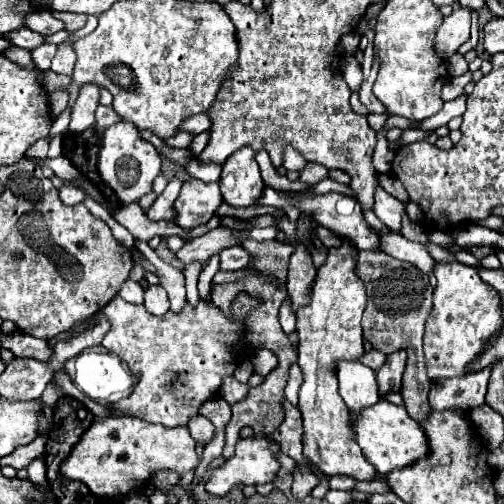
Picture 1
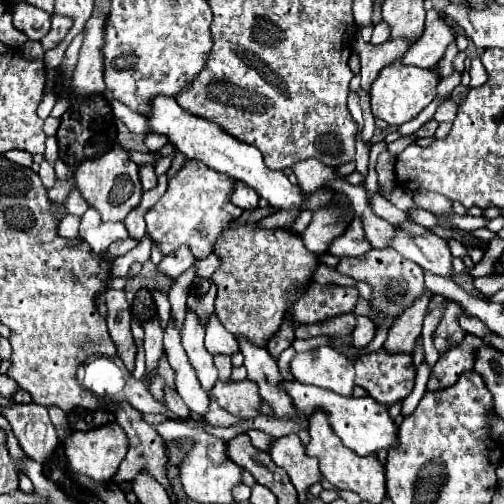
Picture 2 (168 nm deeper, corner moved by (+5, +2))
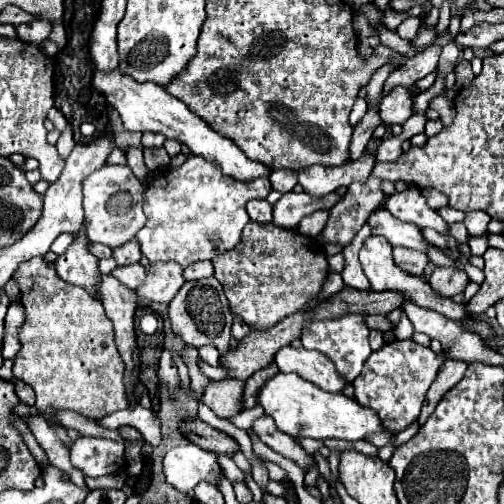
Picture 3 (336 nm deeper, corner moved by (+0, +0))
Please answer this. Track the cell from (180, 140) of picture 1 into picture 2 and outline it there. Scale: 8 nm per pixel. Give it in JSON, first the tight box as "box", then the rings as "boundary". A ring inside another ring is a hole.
{"box":[144,132,168,152],"boundary":[[[148,132],[148,134],[146,134],[146,138],[144,138],[144,144],[148,146],[148,150],[150,150],[150,152],[156,152],[156,150],[160,150],[164,144],[168,144],[168,140],[166,140],[166,136],[162,136],[162,134]]]}

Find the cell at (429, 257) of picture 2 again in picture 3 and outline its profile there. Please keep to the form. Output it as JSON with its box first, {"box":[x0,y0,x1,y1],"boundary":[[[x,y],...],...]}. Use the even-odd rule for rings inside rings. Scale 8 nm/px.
{"box":[367,208,431,254],"boundary":[[[385,208],[375,210],[367,222],[371,224],[373,234],[387,238],[391,246],[403,246],[403,248],[411,248],[411,250],[417,250],[423,254],[427,254],[431,248],[431,244],[423,238],[421,230],[415,224],[407,224],[407,222],[397,220]]]}

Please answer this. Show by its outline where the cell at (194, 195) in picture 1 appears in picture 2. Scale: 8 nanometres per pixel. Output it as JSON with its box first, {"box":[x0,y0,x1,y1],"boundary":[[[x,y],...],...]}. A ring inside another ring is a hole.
{"box":[144,160,242,260],"boundary":[[[186,160],[180,172],[168,180],[164,196],[144,214],[146,234],[154,244],[158,244],[164,256],[176,252],[180,246],[188,246],[194,258],[202,260],[212,254],[218,234],[242,214],[242,210],[230,202],[232,192],[234,178],[226,178],[226,174],[218,174],[208,166],[202,166],[200,160]]]}

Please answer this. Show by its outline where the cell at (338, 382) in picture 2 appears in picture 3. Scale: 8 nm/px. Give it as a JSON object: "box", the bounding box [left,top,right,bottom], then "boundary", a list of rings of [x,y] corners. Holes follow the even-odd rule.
{"box":[275,346,349,392],"boundary":[[[285,346],[275,354],[275,364],[281,372],[295,372],[325,392],[343,392],[349,384],[343,376],[339,376],[333,360],[323,352]]]}

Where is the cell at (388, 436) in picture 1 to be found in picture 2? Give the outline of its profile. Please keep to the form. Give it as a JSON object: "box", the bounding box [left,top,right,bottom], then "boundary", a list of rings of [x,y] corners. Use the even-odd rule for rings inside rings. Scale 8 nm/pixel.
{"box":[280,380,398,456],"boundary":[[[282,380],[280,386],[292,398],[296,414],[310,418],[316,410],[322,410],[328,416],[328,422],[330,422],[334,434],[340,436],[340,440],[360,456],[376,454],[382,448],[390,450],[398,444],[396,426],[394,426],[394,422],[388,414],[388,408],[380,406],[378,402],[374,402],[368,396],[346,398],[346,396],[340,396],[340,394],[334,394],[332,390],[318,388],[318,386],[308,386],[308,384],[302,384],[302,382],[296,382],[296,380]]]}

